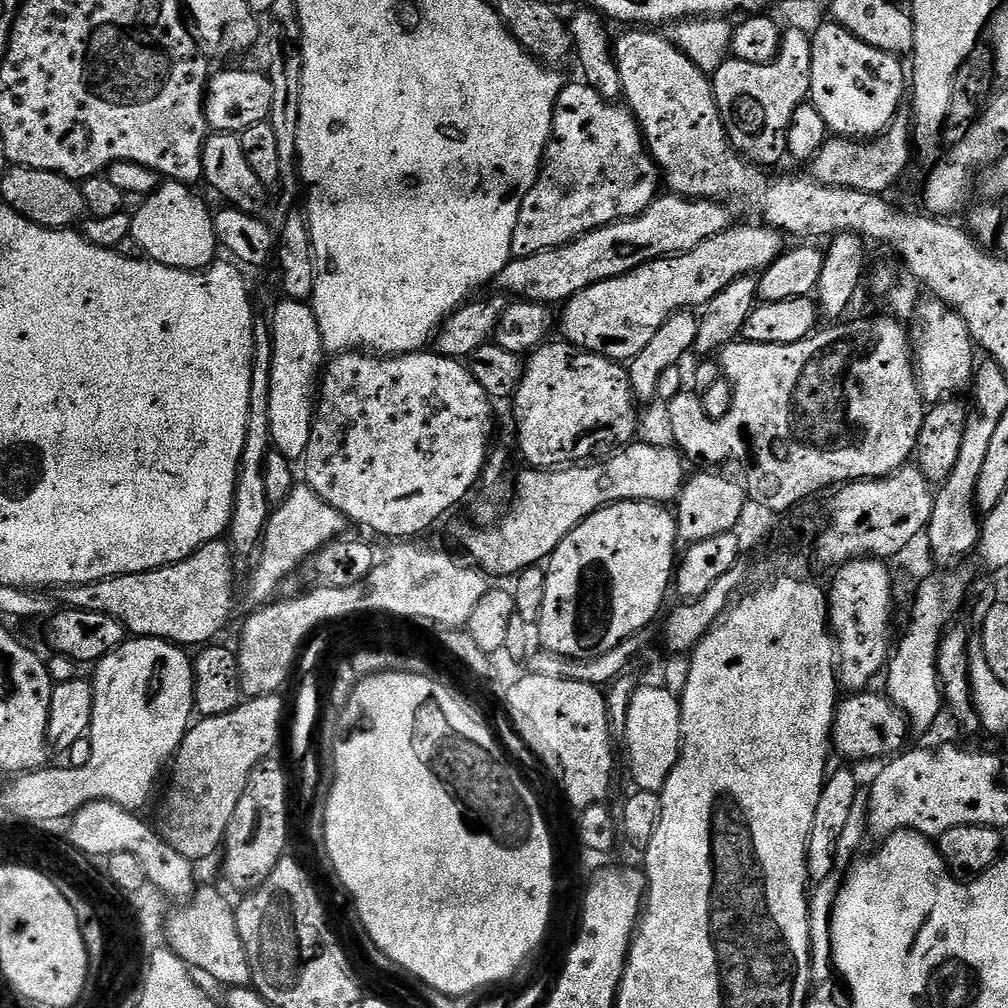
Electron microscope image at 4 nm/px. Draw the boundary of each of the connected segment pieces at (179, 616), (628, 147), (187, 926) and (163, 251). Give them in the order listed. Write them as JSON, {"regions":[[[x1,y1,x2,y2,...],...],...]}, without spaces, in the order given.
{"regions":[[[223,539,211,540,177,564,129,576,111,576,98,582,69,584,59,589,58,599,65,609,106,614,123,624,136,638,166,640,181,646,204,646,219,637,216,635,227,626,236,608,232,556,233,549]],[[587,82,579,83,565,83,556,99,552,115,552,136,544,151,540,176,524,195,518,210,518,226,514,226,512,239,513,257,560,248,587,232,619,220,629,220,648,209,658,195,656,187,661,187,662,180,631,108,620,102,604,100,602,94,595,92]],[[204,886,197,887,190,899,181,904,184,905,177,912,169,911,166,916,167,947,189,969,197,973,205,972,210,979,226,984,229,989,249,987,252,971,246,958,246,946,242,946,242,938,238,934,233,905,224,901,224,896,218,889]],[[161,183,156,191,141,203,145,204,137,212,134,212,132,216,132,237,136,239,141,253,147,259,154,260,167,268,177,268,187,272,199,272,217,259,218,241,216,239,216,222,213,209,208,209,204,205,203,198,195,196,192,191,193,189,187,184]]]}

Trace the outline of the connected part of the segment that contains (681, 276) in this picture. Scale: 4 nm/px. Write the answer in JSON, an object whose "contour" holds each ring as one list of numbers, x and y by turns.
{"contour":[[759,222,748,223,752,224,737,223,722,234,714,234,714,238,706,238,702,246,694,246,694,250,683,252,680,256,666,256,658,260,650,260,624,276,598,282,594,286,586,286,586,290,565,300,559,309,558,332,564,335,561,336,563,343,573,344,575,348,580,348,583,352,605,356,608,360,632,361,635,356,642,354,642,349,650,343,650,338,654,338,654,334,662,330,662,326,675,312,696,310,709,304,714,294,722,294,722,290,726,290,730,282,734,282,740,276,752,276,763,272,780,257,781,252,785,251,785,237,776,229]]}

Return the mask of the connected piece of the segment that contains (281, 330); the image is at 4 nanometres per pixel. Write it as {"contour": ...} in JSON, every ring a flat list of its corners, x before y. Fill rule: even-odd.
{"contour":[[281,299,281,304,270,315,272,325,272,369,270,370,270,434,272,448,281,452,287,460,296,462,306,450,306,442,310,442,310,430,314,415,314,397,318,392,318,377,326,360,324,343,318,330,318,322,314,318,311,307,299,300]]}

